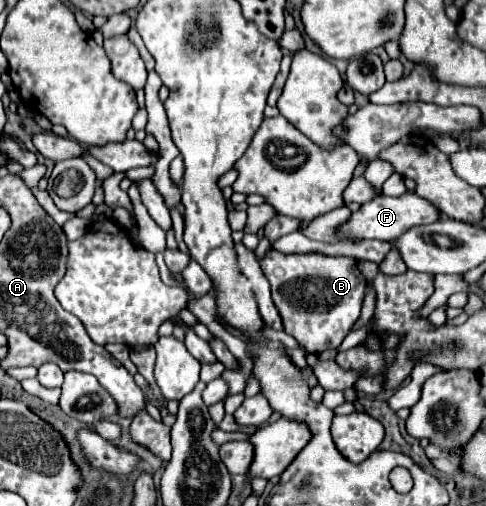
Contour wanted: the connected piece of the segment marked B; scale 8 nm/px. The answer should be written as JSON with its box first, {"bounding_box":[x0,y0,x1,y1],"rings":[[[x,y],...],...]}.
{"bounding_box":[261,249,367,353],"rings":[[[269,249],[261,259],[261,269],[271,283],[273,303],[283,319],[285,333],[295,337],[303,349],[313,353],[333,349],[359,321],[367,289],[367,281],[359,269],[359,259],[321,253],[285,255]]]}

